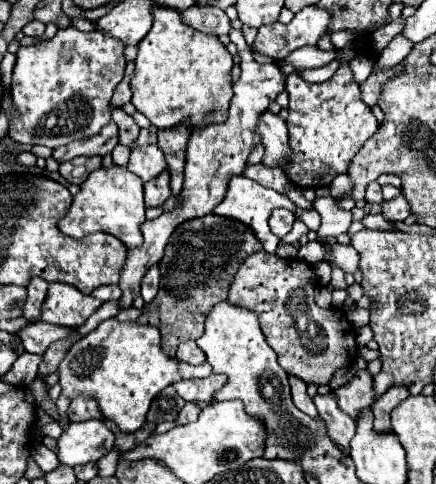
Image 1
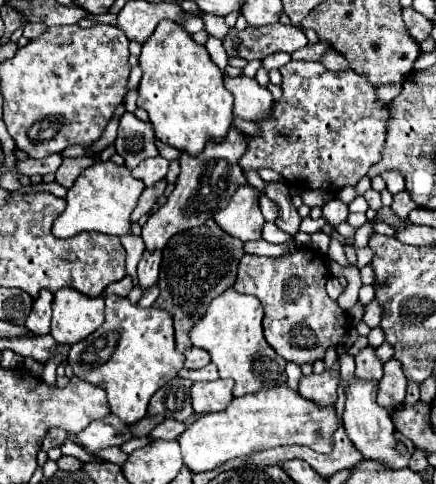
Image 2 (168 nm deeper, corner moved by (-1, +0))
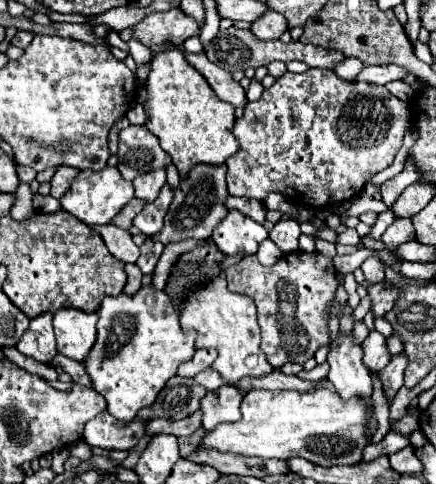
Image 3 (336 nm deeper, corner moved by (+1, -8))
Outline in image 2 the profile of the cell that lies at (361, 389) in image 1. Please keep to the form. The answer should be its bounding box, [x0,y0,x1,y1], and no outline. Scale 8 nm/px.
[354,344,382,380]

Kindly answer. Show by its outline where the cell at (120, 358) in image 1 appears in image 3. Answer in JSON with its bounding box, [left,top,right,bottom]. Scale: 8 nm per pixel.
[82,286,196,422]

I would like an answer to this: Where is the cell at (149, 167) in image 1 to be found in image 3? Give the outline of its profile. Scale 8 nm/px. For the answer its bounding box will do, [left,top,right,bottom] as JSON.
[134,168,166,202]

